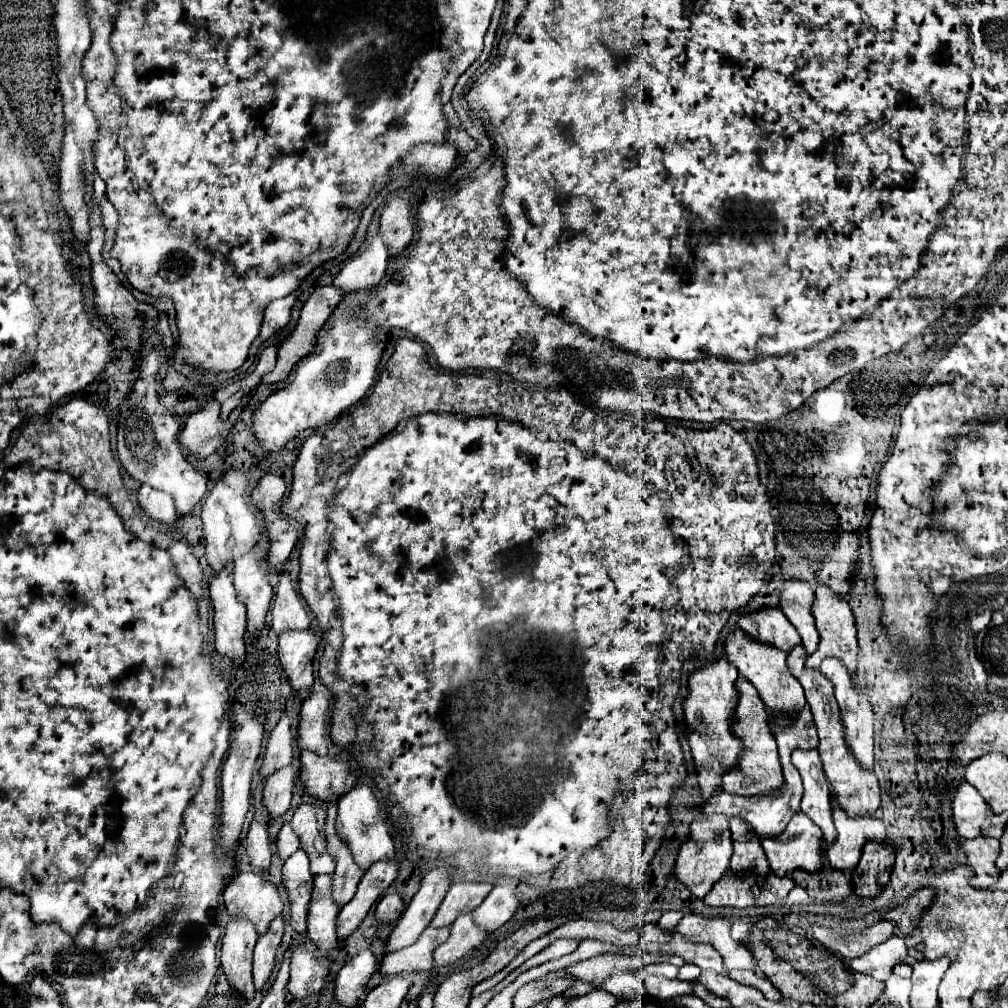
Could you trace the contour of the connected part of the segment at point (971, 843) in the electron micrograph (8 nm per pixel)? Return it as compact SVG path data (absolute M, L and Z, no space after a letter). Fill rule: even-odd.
M974 837L974 839L958 839L958 849L966 855L968 865L974 873L984 873L982 881L990 881L990 877L998 877L998 869L994 865L998 857L998 839L992 837Z

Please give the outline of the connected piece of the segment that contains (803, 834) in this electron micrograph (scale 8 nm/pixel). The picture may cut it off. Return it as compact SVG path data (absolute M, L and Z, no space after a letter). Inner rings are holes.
M798 811L790 825L778 837L762 839L762 847L774 875L786 875L794 869L818 871L822 867L822 831L810 817Z

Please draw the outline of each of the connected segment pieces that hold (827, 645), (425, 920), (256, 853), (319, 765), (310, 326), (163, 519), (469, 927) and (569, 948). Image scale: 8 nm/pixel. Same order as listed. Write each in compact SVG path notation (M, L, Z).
M816 587L816 595L814 595L814 605L812 605L812 613L818 625L818 633L820 633L820 643L818 649L808 657L806 667L818 669L820 661L824 657L838 657L850 673L856 671L856 657L858 657L858 645L856 645L856 625L854 625L854 615L852 609L848 605L846 599L842 599L838 593L834 593L830 587Z
M444 867L430 869L420 881L418 893L412 897L396 929L390 933L386 951L396 951L412 945L420 933L430 925L436 909L440 907L450 885L450 873Z
M260 821L250 823L248 835L246 835L246 851L252 865L260 869L268 869L272 853L270 853L270 841L268 841L268 831L264 823Z
M302 751L300 779L306 791L320 801L338 801L358 781L348 761L334 759L330 755L318 755L314 751Z
M326 285L326 287L318 287L318 289L308 297L308 301L304 303L304 307L302 307L302 311L300 311L300 319L298 319L298 325L296 325L294 333L278 347L278 361L276 361L274 371L268 373L268 375L264 375L264 377L262 377L262 383L278 383L278 381L284 381L284 379L288 377L288 373L292 371L292 367L294 367L302 357L306 357L306 355L314 349L318 331L320 331L322 325L330 319L330 315L332 315L334 309L338 307L342 295L344 295L344 293L338 291L334 285Z
M148 485L140 487L138 503L146 511L146 515L150 515L152 519L156 519L160 523L172 523L178 517L176 507L174 507L174 499L168 493L156 491Z
M472 913L460 915L452 923L452 931L450 931L448 941L442 943L440 947L436 947L434 965L440 967L440 965L454 963L456 959L464 957L468 951L478 947L484 939L486 939L486 931L474 923Z
M556 939L552 945L548 945L548 947L542 949L538 955L534 955L534 957L528 959L524 965L520 965L518 971L524 973L524 971L528 971L530 967L542 965L542 963L546 963L546 961L550 961L550 959L556 959L556 957L564 957L564 955L576 951L578 943L580 943L578 939Z

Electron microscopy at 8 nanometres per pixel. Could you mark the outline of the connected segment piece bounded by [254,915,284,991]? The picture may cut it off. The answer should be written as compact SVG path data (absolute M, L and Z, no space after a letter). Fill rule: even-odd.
M278 915L268 931L264 935L260 935L256 949L254 949L254 985L256 991L262 991L262 987L266 985L272 969L274 969L274 955L276 949L282 941L282 933L284 933L284 917Z

